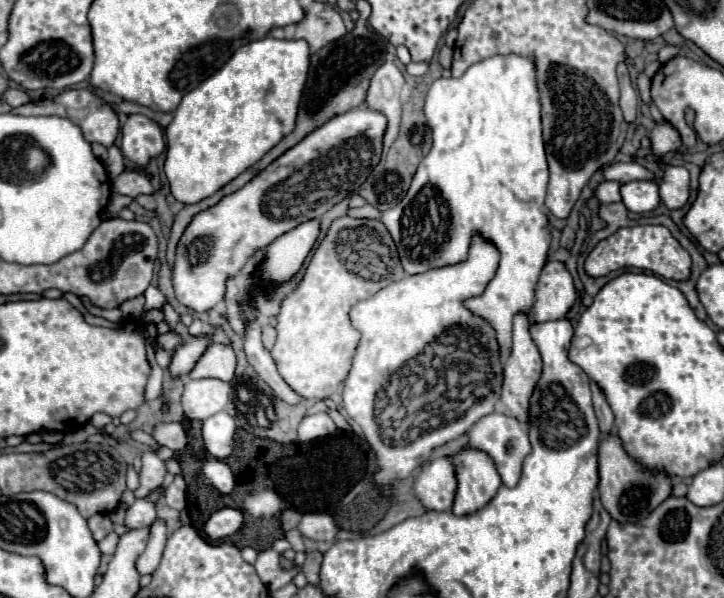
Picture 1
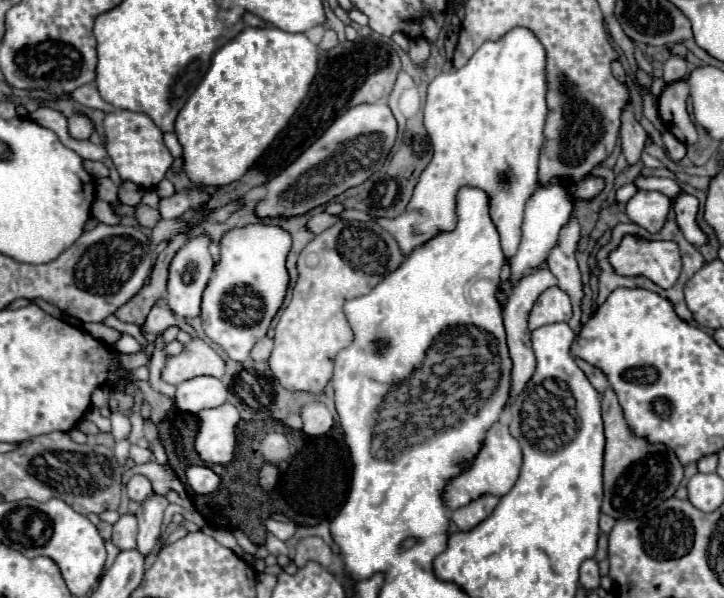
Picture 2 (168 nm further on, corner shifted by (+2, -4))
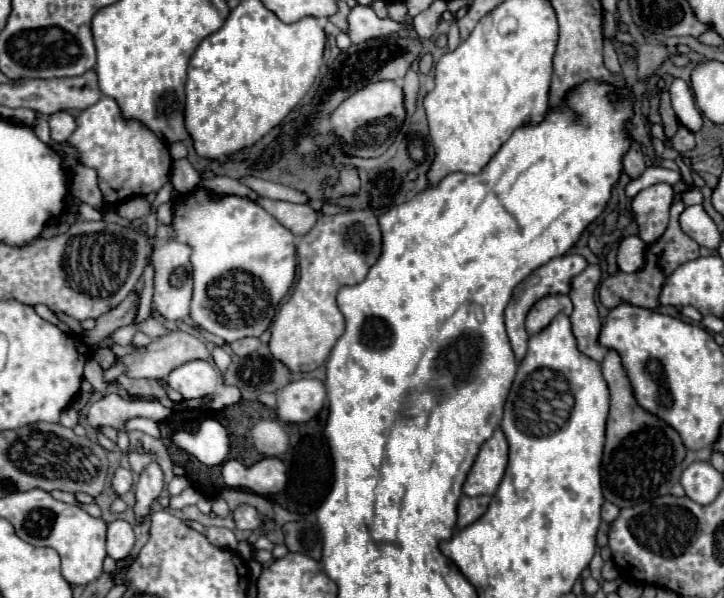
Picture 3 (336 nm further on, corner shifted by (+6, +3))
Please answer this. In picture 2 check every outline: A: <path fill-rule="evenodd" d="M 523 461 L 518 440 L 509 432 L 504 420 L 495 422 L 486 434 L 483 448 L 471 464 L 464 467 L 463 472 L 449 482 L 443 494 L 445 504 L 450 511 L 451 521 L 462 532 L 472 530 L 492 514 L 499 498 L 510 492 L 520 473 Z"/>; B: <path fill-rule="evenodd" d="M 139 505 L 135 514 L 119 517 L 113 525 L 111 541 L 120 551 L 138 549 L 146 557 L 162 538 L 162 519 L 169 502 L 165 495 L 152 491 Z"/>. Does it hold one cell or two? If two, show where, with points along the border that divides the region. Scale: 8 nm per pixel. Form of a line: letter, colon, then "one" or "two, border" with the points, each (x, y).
A: two, border (498, 498), (490, 494), (480, 495), (471, 502), (450, 512)
B: two, border (133, 514), (137, 528), (137, 548)

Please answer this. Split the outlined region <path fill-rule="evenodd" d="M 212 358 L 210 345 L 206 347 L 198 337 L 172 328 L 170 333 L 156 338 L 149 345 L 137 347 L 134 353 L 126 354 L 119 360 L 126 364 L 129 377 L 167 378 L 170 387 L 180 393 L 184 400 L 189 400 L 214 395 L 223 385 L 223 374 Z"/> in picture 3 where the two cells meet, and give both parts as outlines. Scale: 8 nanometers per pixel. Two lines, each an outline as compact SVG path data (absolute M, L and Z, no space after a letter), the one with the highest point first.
M172 328L170 333L163 337L158 337L149 345L137 347L134 353L129 353L120 357L119 360L126 364L127 375L135 378L160 379L168 378L168 374L172 373L173 369L177 369L180 365L188 363L188 361L202 360L212 361L211 347L206 347L198 337L184 333L184 331L176 331Z
M194 360L173 369L167 380L184 400L200 399L217 393L223 385L223 374L212 361Z

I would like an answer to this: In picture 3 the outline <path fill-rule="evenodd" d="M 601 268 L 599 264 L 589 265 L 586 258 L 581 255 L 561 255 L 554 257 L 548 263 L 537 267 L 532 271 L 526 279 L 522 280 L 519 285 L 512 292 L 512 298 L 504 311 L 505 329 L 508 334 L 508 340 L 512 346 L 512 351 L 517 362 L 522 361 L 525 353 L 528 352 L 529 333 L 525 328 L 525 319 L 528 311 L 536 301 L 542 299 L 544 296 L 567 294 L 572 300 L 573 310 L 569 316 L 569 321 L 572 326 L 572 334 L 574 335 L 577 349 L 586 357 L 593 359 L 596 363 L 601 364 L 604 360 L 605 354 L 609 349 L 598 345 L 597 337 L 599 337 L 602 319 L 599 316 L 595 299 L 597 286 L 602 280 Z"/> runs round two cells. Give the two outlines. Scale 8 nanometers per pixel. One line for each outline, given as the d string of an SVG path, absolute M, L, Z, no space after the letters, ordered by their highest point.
M564 254L560 257L554 257L554 259L548 261L548 263L537 267L535 271L532 271L526 279L522 280L521 283L513 289L512 298L504 311L504 317L508 340L510 340L510 345L512 346L512 351L517 362L522 361L525 357L525 353L528 352L529 333L525 328L525 319L532 305L535 305L536 301L542 299L544 296L569 293L572 278L582 273L587 266L589 266L589 263L586 262L586 258L581 255Z
M599 264L587 266L582 273L572 278L570 292L567 293L573 303L569 321L577 349L598 364L601 364L605 354L609 351L598 345L597 342L603 322L599 316L595 299L602 274Z

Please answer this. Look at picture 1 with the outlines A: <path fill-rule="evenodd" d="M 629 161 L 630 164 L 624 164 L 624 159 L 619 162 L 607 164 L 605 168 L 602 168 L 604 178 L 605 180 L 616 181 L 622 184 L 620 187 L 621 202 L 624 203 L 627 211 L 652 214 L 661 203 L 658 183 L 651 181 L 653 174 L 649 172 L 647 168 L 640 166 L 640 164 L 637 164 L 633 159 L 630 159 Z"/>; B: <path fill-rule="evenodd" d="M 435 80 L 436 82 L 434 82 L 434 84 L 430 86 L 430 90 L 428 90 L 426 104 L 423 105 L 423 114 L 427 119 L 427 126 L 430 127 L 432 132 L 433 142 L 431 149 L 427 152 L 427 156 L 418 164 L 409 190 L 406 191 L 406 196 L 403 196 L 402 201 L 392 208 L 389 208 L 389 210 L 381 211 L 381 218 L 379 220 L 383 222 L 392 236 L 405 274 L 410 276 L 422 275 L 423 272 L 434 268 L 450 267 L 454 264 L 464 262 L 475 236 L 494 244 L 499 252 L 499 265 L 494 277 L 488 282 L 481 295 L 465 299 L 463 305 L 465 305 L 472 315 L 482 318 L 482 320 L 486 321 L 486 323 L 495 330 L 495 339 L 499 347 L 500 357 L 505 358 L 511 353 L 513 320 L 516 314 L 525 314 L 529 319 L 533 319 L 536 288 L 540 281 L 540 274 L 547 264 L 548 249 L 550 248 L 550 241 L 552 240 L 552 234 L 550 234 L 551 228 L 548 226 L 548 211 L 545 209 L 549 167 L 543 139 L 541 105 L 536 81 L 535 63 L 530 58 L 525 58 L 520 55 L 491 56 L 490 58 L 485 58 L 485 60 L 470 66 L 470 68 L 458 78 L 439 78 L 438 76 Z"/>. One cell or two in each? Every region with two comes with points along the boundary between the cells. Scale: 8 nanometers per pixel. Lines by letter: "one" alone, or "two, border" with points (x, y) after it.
A: two, border (650, 180), (632, 179), (622, 184)
B: one

